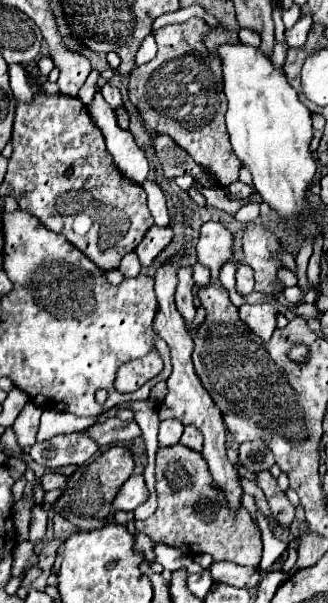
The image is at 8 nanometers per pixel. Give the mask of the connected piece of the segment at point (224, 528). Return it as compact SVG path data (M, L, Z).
M182 444L158 448L156 452L156 496L158 508L148 520L135 520L138 532L144 532L154 544L166 544L178 550L196 554L210 554L216 562L230 560L240 566L258 568L262 558L260 530L254 526L250 514L240 506L238 514L228 512L224 494L216 488L208 472L208 464L200 452Z

